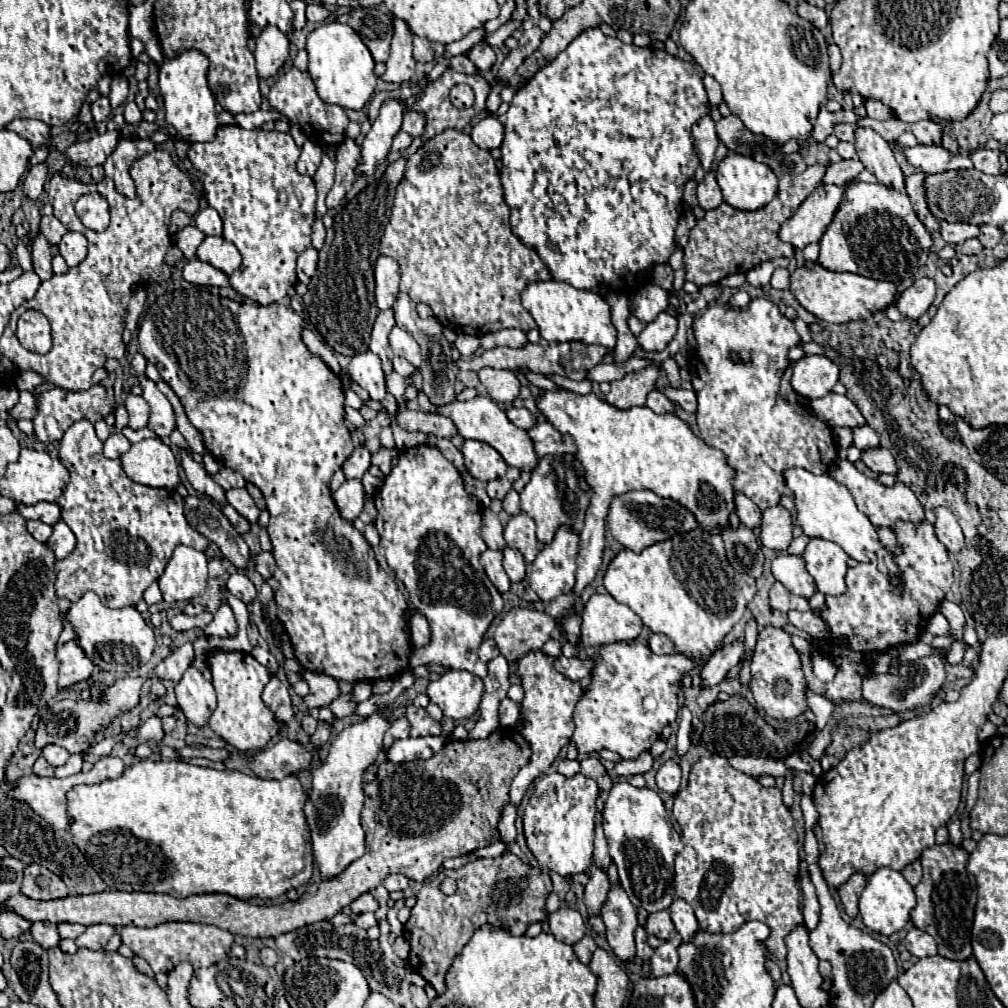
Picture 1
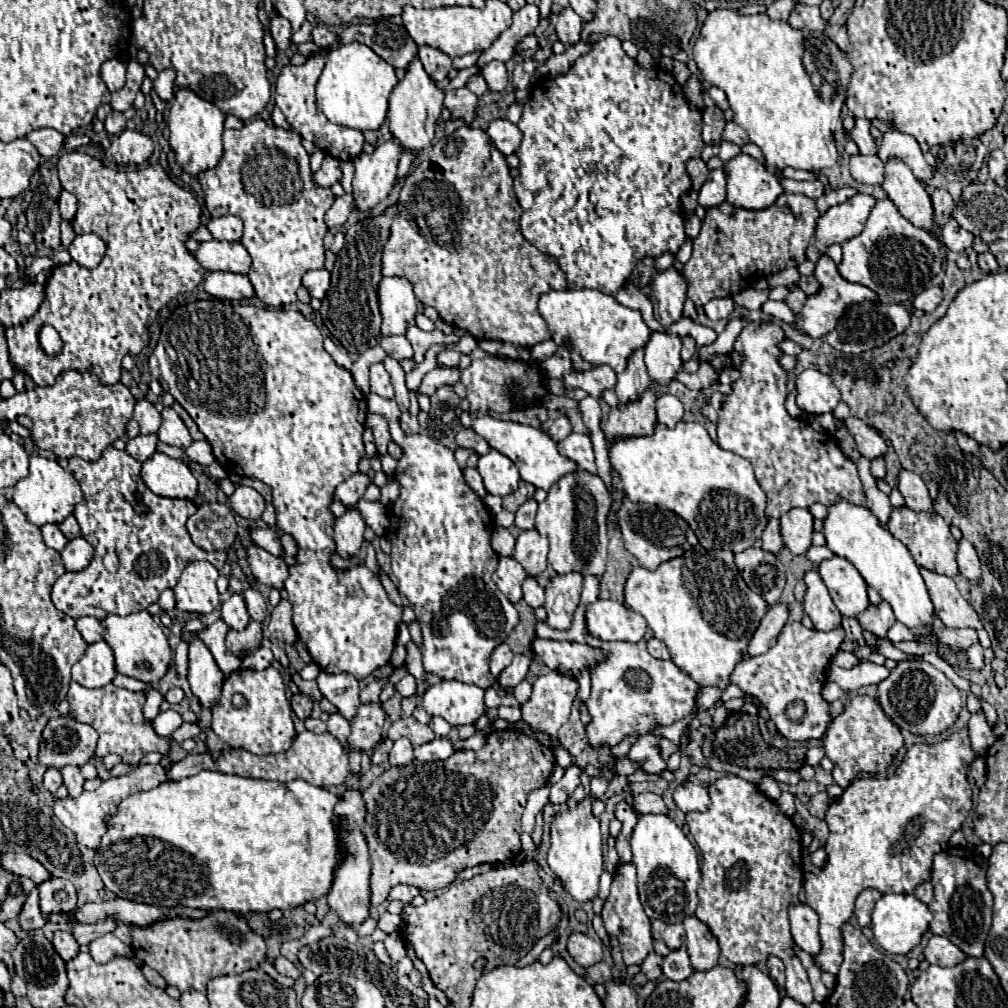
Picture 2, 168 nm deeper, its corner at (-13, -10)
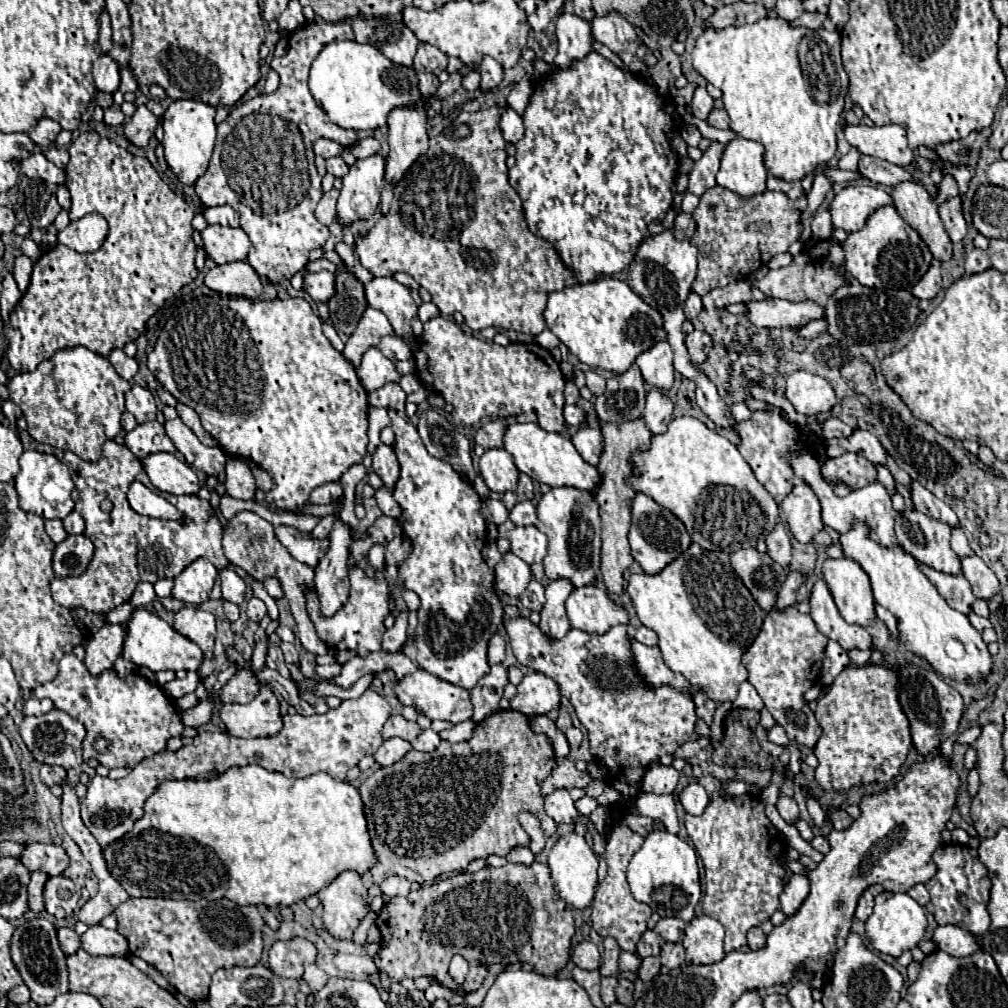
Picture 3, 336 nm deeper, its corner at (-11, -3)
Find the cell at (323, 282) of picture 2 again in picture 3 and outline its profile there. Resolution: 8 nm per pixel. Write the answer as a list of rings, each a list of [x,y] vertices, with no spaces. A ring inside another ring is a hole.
[[[327,270],[309,272],[303,280],[303,288],[313,298],[313,302],[327,302],[335,292],[335,274]]]

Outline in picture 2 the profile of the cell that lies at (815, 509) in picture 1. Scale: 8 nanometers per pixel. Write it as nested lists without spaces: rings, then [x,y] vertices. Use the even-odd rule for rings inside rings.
[[[841,499],[839,503],[829,507],[829,517],[825,519],[823,533],[827,539],[827,547],[835,555],[845,557],[857,567],[857,571],[867,581],[867,585],[871,585],[881,595],[881,599],[891,605],[895,619],[911,629],[911,633],[917,637],[917,643],[935,641],[937,653],[951,667],[973,669],[973,671],[983,669],[983,647],[979,643],[973,643],[969,649],[955,653],[951,647],[943,645],[939,637],[931,631],[931,625],[937,619],[937,613],[935,613],[935,607],[931,603],[927,585],[919,573],[917,563],[913,561],[909,549],[903,543],[899,543],[899,539],[895,539],[887,529],[883,529],[867,507],[855,507],[847,503],[845,499]]]

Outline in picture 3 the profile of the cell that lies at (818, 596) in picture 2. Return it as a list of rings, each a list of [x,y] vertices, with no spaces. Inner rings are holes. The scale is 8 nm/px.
[[[817,580],[811,590],[811,618],[821,634],[841,644],[843,650],[871,650],[871,636],[863,626],[843,620],[833,596],[823,580]]]

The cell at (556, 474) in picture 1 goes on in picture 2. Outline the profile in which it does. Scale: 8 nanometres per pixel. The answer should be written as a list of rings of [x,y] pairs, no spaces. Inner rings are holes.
[[[575,471],[559,479],[543,503],[539,503],[535,529],[549,541],[549,565],[559,573],[601,577],[607,559],[607,513],[611,495],[605,483],[587,471]]]

